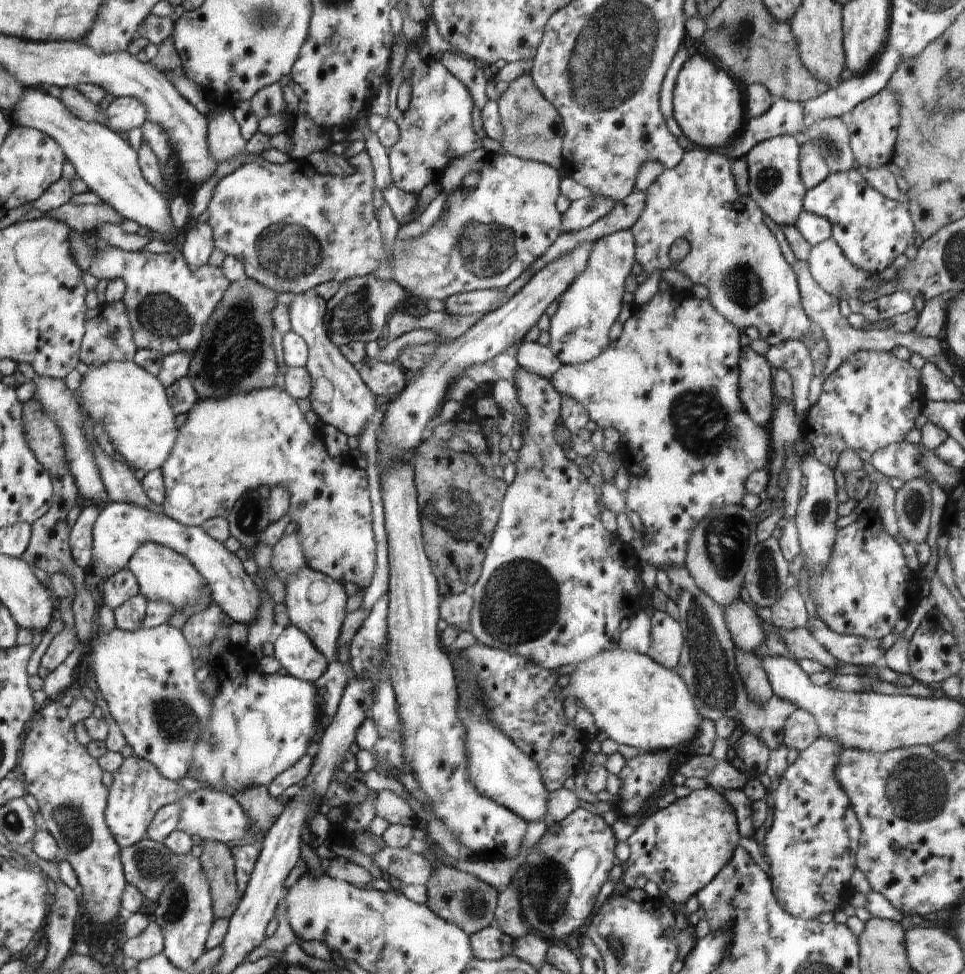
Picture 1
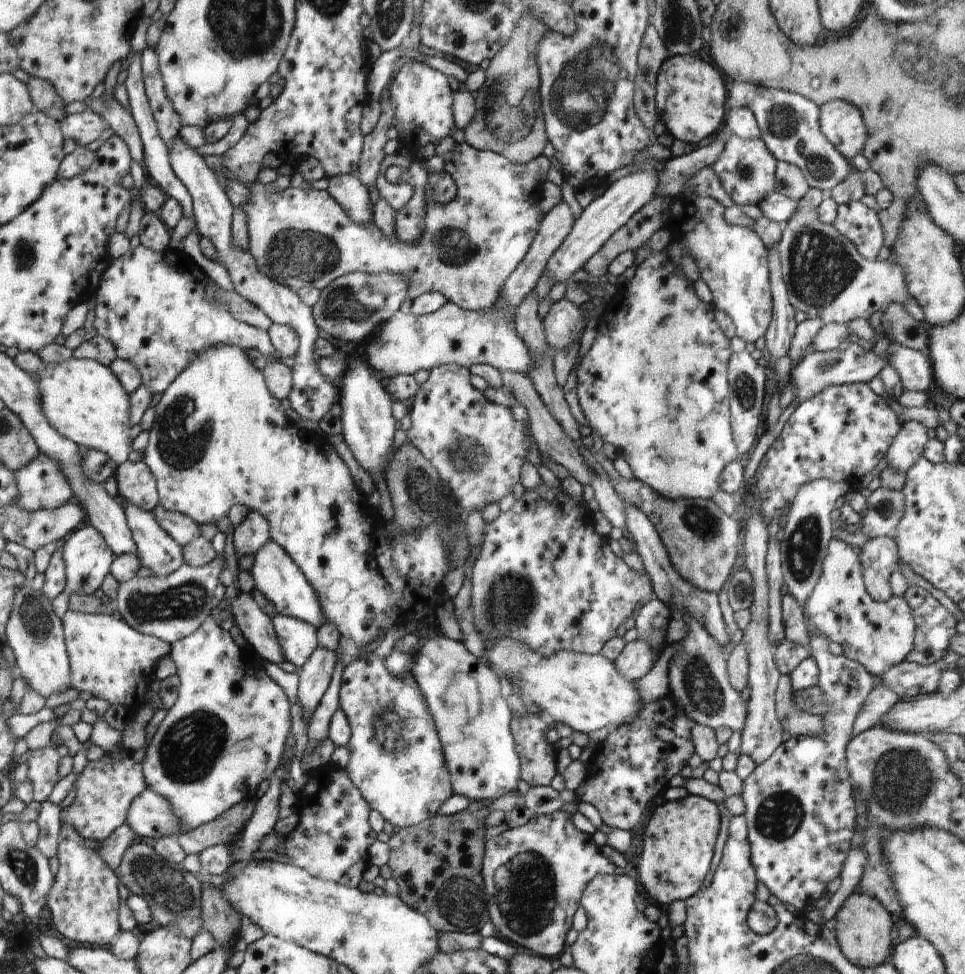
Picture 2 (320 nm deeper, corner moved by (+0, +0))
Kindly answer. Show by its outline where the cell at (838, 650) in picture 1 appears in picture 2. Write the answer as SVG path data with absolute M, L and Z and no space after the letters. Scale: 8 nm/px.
M789 593L784 594L781 598L786 641L807 646L811 635L808 624L806 624L806 618L804 618L803 608Z

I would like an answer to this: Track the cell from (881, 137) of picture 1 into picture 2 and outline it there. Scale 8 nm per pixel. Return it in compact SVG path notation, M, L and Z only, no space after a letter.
M834 99L820 106L820 130L848 163L866 146L866 122L854 104Z

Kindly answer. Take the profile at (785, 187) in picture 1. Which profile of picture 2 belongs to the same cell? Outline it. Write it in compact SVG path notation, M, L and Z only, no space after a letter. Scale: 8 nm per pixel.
M730 134L726 148L718 156L718 160L712 170L720 179L722 188L728 192L736 205L748 206L758 205L768 194L774 192L776 183L776 166L778 160L774 154L766 148L761 137L742 139L740 136Z

